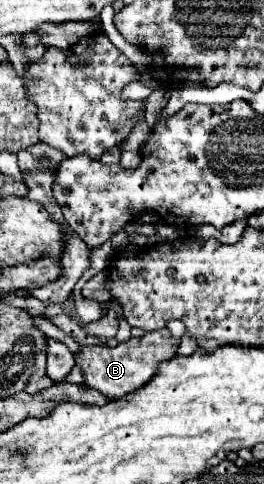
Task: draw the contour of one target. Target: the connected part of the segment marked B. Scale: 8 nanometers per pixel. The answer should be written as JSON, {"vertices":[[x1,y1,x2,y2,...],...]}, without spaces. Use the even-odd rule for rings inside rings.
{"vertices":[[162,328,158,332,148,332,144,338,130,338,128,342,118,344,116,348,82,346,82,352,76,354,76,366,84,370,86,386,96,388,112,398,122,398,132,390,138,390,144,384,148,384,156,376,160,362,172,360,176,356,178,346,180,338,174,338,168,328]]}

